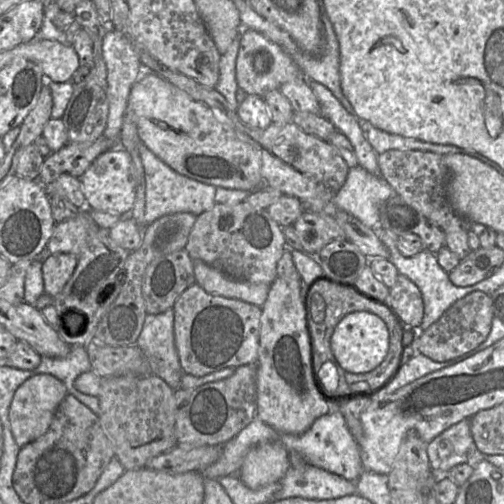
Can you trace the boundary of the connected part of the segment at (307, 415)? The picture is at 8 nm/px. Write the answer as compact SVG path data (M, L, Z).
M277 276L271 283L266 301L261 307L260 333L257 366L257 418L278 432L301 434L313 422L336 406L332 395L324 395L315 380L312 367L311 338L308 330L306 290L301 280L284 279Z

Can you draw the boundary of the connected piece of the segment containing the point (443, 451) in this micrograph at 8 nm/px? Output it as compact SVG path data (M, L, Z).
M470 419L450 426L427 444L427 455L433 471L450 471L462 463L477 464L483 459L470 431Z

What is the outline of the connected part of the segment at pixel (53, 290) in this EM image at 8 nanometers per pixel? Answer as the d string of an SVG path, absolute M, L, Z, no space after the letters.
M57 253L48 256L42 264L44 293L56 297L71 278L78 257L71 253Z

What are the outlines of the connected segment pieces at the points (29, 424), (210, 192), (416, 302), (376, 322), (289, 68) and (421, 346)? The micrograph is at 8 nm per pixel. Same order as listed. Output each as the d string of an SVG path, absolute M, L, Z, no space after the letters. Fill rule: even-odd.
M37 374L18 387L10 405L9 421L13 437L19 447L35 441L46 433L55 411L67 394L65 384L50 374Z
M145 145L140 146L140 156L144 167L146 184L145 226L167 214L188 212L198 216L216 204L216 186L194 180L176 172Z
M399 273L385 301L393 307L398 315L398 319L407 329L418 329L424 316L424 303L420 289L412 280Z
M355 311L337 324L330 341L337 363L347 373L367 373L379 366L389 350L390 334L385 321L368 311Z
M243 30L236 61L236 79L239 88L248 95L255 94L264 97L268 92L280 89L284 83L300 78L305 78L305 76L278 44L255 30Z
M473 291L454 302L430 327L418 333L412 342L416 354L422 354L434 361L448 361L461 356L476 347L488 337L494 314L492 296L483 291Z

